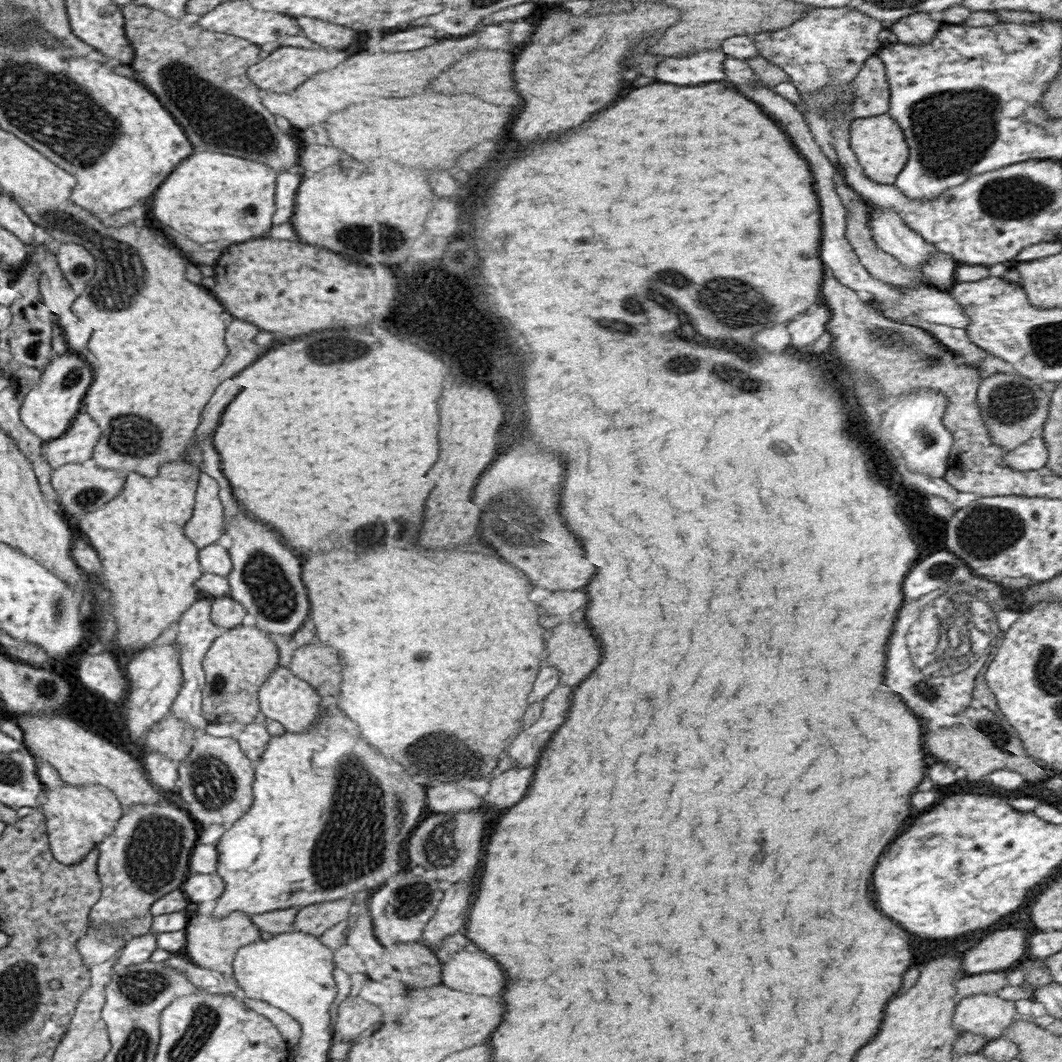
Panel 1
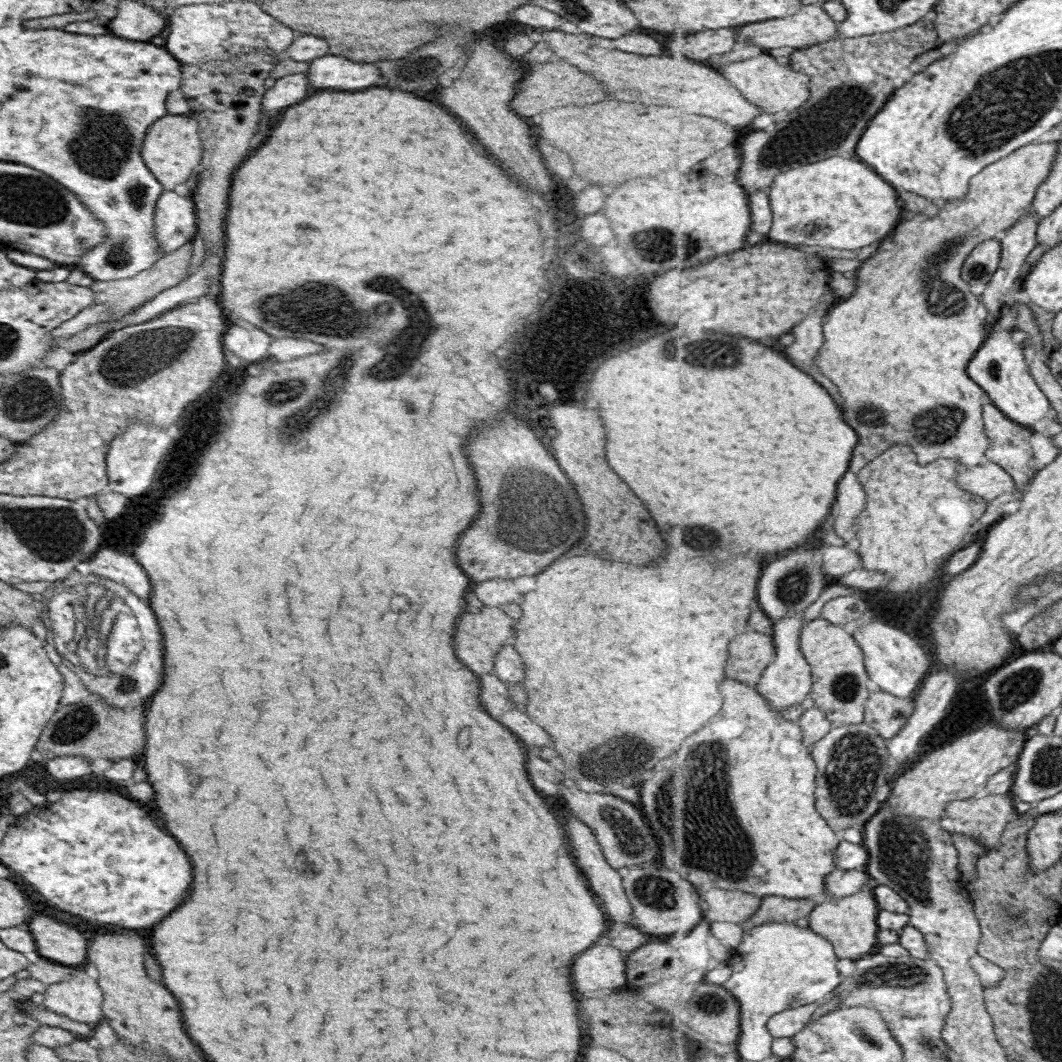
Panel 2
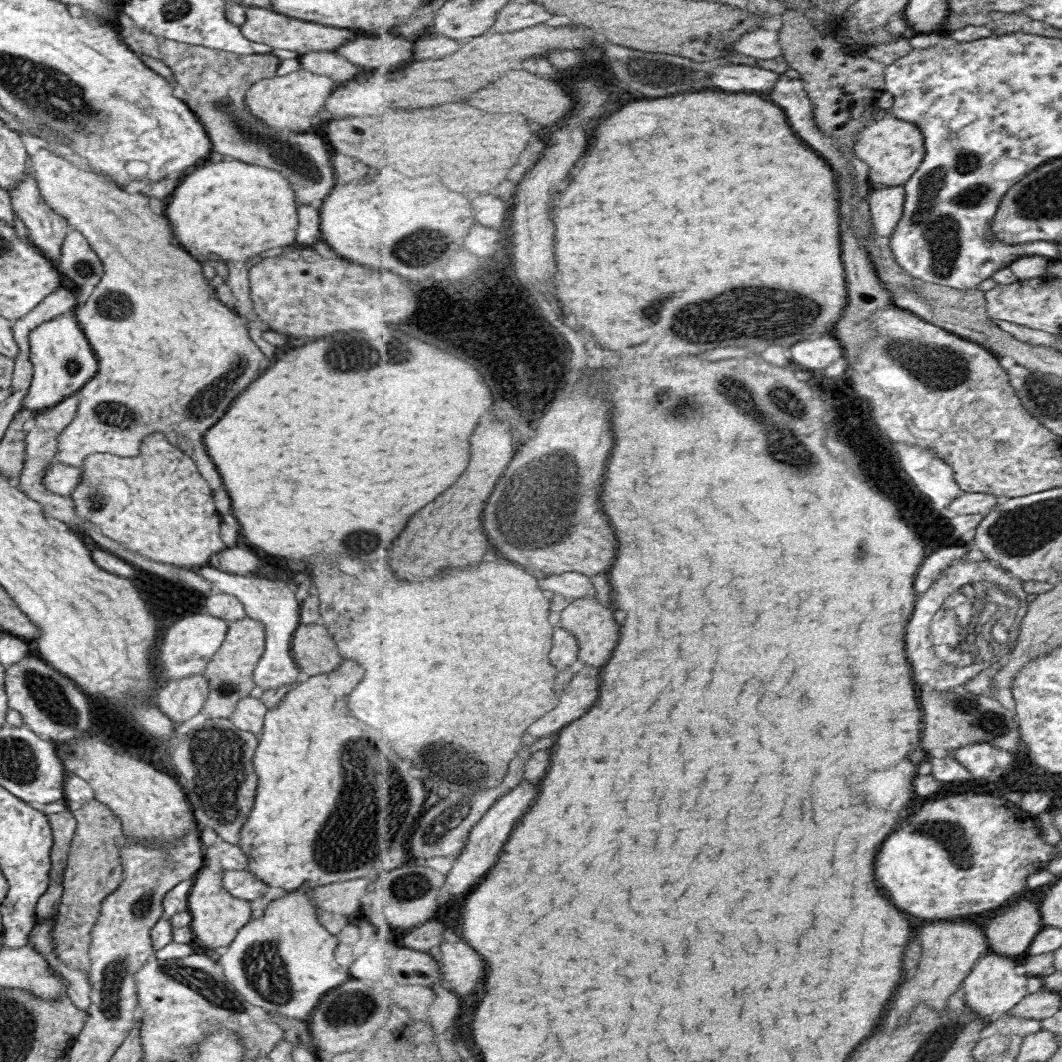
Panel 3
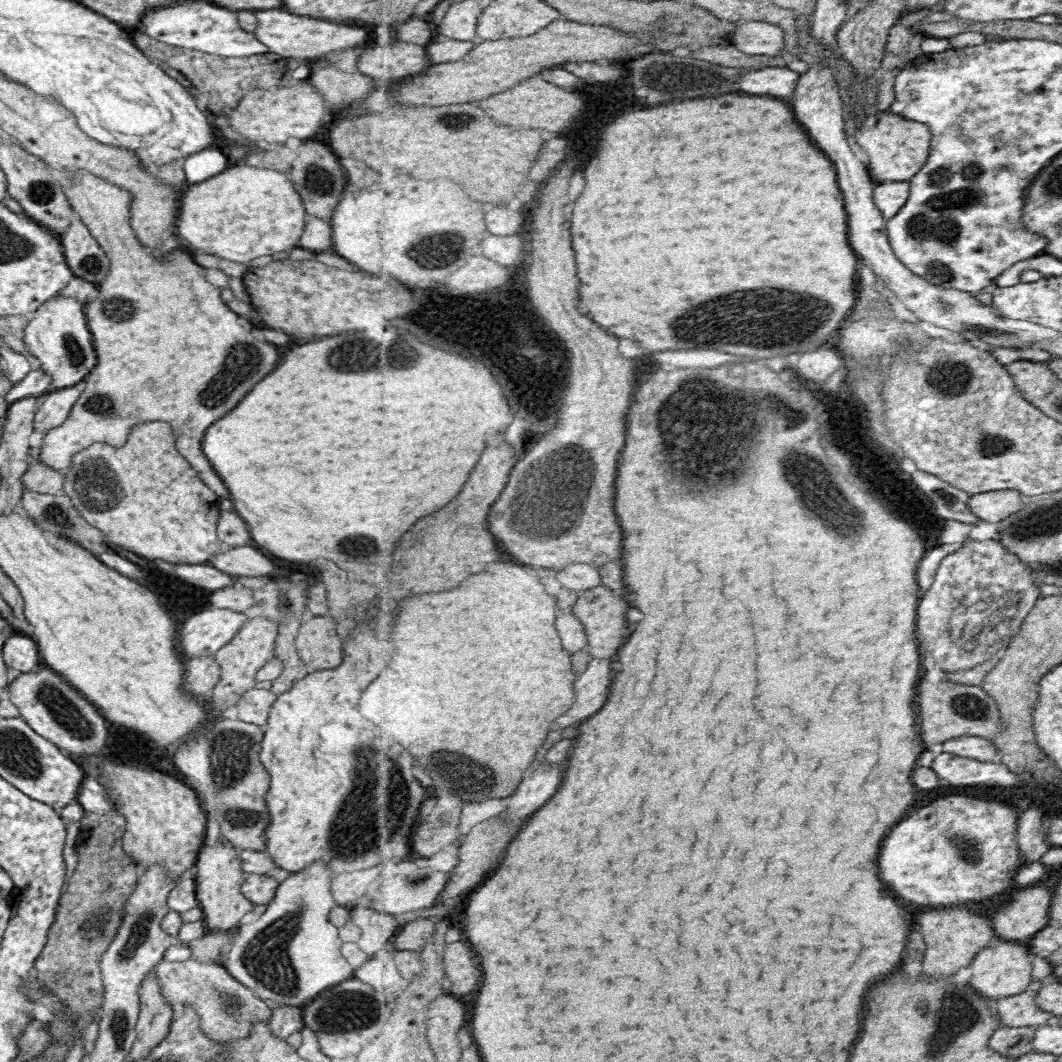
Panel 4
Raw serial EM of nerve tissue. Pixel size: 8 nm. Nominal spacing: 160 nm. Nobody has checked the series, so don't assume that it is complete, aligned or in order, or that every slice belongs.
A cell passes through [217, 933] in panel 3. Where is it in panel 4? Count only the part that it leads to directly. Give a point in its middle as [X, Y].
[218, 875]

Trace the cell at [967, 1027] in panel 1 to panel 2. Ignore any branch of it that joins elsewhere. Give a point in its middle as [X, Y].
[78, 999]

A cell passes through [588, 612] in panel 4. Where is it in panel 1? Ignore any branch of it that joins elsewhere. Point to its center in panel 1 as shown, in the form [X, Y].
[575, 650]

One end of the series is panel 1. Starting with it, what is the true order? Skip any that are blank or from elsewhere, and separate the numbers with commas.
1, 2, 3, 4

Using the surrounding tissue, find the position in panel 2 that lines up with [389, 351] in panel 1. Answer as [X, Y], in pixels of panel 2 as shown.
[665, 354]

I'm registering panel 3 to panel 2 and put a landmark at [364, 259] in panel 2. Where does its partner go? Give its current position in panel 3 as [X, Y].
[697, 259]

